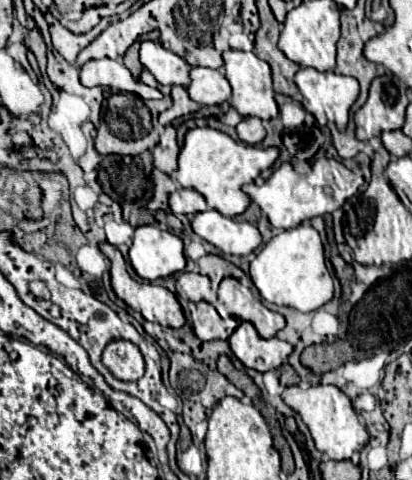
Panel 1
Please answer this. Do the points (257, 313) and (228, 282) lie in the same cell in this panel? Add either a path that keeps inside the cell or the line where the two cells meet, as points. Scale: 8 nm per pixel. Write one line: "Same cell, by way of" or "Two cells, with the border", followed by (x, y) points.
Same cell, by way of (229, 299)

